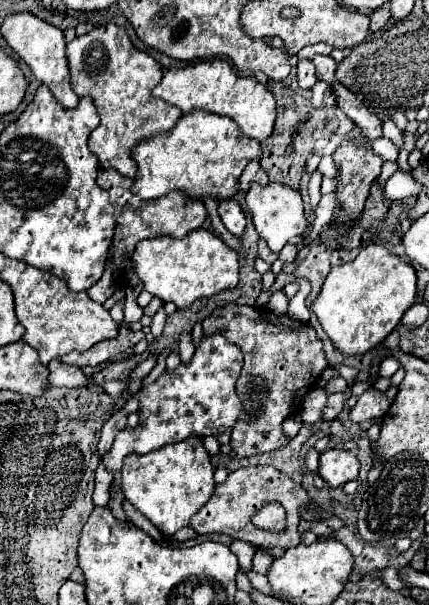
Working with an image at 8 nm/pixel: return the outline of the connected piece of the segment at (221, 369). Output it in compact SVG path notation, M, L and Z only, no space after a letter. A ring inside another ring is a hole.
M214 334L210 338L202 338L202 344L196 348L196 354L192 356L192 360L188 364L180 364L172 374L164 372L154 384L142 388L140 392L140 424L136 430L128 432L120 432L110 448L110 452L102 458L102 464L104 468L110 472L110 474L118 474L122 470L122 460L124 456L128 454L146 454L146 452L152 452L152 450L158 450L162 448L164 444L170 444L170 442L182 442L186 440L190 434L192 436L214 436L218 438L220 444L228 444L230 442L230 432L232 432L232 426L248 416L242 408L242 402L236 394L236 378L240 374L240 368L242 368L242 352L238 346L234 346L232 342L228 342L222 334Z

